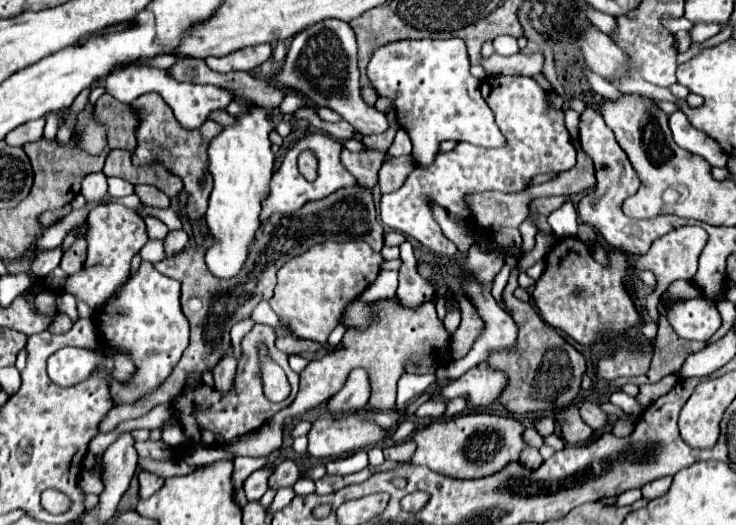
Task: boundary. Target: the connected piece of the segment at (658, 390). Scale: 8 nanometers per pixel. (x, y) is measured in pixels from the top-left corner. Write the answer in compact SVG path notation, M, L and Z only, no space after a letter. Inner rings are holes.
M666 376L666 378L662 378L658 384L644 384L644 386L640 386L640 392L638 392L636 400L638 400L644 408L648 408L654 400L658 400L658 398L664 396L666 392L670 392L670 388L672 388L676 382L678 382L676 376Z

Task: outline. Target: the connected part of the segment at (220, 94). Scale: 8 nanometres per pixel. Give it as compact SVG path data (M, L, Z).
M134 66L134 68L124 68L122 72L114 72L114 76L106 78L104 88L108 94L112 94L120 102L132 102L146 92L156 92L174 110L174 116L184 128L198 128L212 110L226 108L232 102L232 94L224 88L202 86L202 84L192 84L192 82L178 82L176 78L170 76L168 70L160 70L154 66Z

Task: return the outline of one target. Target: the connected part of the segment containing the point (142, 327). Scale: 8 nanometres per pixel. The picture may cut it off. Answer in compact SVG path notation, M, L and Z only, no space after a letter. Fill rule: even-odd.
M142 262L140 270L126 280L118 294L108 298L102 308L92 314L92 320L98 328L98 338L102 338L100 344L104 348L118 346L130 350L136 364L136 372L128 384L114 382L112 360L106 350L102 350L102 360L110 376L112 400L118 404L134 404L154 386L162 384L188 346L188 324L180 310L180 282L160 274L150 262Z

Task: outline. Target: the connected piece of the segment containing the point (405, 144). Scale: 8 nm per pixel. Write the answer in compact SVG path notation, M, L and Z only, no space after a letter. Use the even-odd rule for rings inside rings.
M400 128L396 132L396 138L388 150L388 156L410 156L412 154L412 142L408 138L408 134Z

